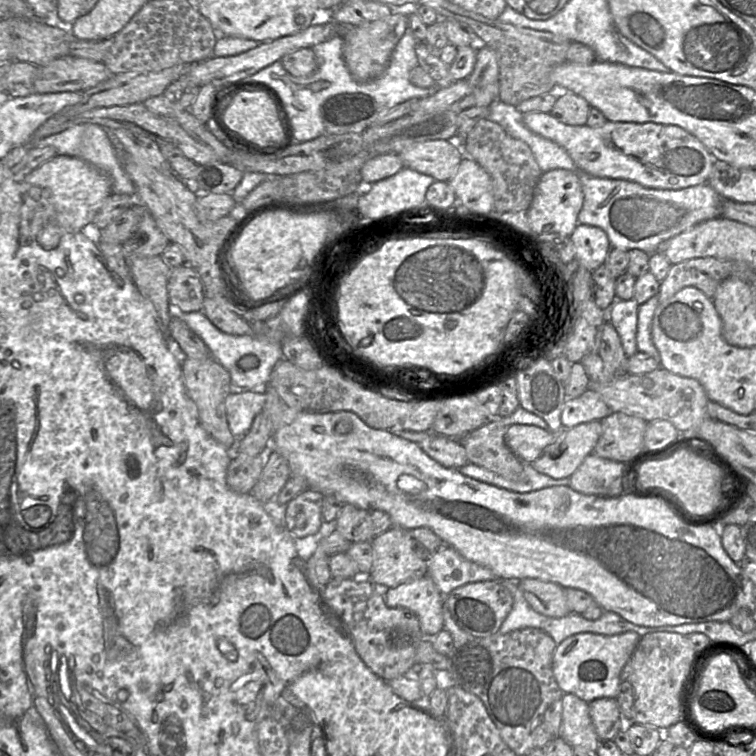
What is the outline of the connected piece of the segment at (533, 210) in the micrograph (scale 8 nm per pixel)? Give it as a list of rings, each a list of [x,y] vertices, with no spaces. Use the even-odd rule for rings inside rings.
[[[566,169],[543,172],[527,210],[529,226],[536,234],[557,233],[562,236],[571,236],[578,224],[578,214],[583,202],[582,186],[576,173]]]

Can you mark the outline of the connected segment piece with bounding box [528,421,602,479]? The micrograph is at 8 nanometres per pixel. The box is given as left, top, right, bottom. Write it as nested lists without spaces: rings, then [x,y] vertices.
[[[601,421],[581,423],[571,428],[562,426],[556,440],[545,447],[538,459],[528,464],[554,479],[570,478],[583,460],[593,453],[601,433]]]

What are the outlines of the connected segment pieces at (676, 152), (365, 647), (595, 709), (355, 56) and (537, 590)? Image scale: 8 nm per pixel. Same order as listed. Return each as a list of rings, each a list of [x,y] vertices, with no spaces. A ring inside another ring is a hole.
[[[542,112],[525,113],[523,121],[532,132],[561,146],[581,170],[598,178],[628,180],[653,189],[679,190],[707,183],[715,161],[695,136],[676,125],[607,120],[599,127],[573,126]]]
[[[335,578],[322,588],[324,602],[344,622],[364,664],[385,681],[403,675],[416,665],[416,649],[424,638],[419,619],[407,608],[389,607],[384,593],[368,578]]]
[[[597,698],[589,702],[589,712],[600,740],[613,740],[628,724],[621,715],[616,698]]]
[[[395,10],[386,18],[354,28],[345,28],[345,31],[340,34],[344,37],[343,59],[353,78],[359,82],[369,82],[379,78],[388,67],[392,53],[408,27],[408,10]]]
[[[534,578],[518,580],[518,587],[529,605],[538,613],[560,618],[571,613],[564,588]]]

